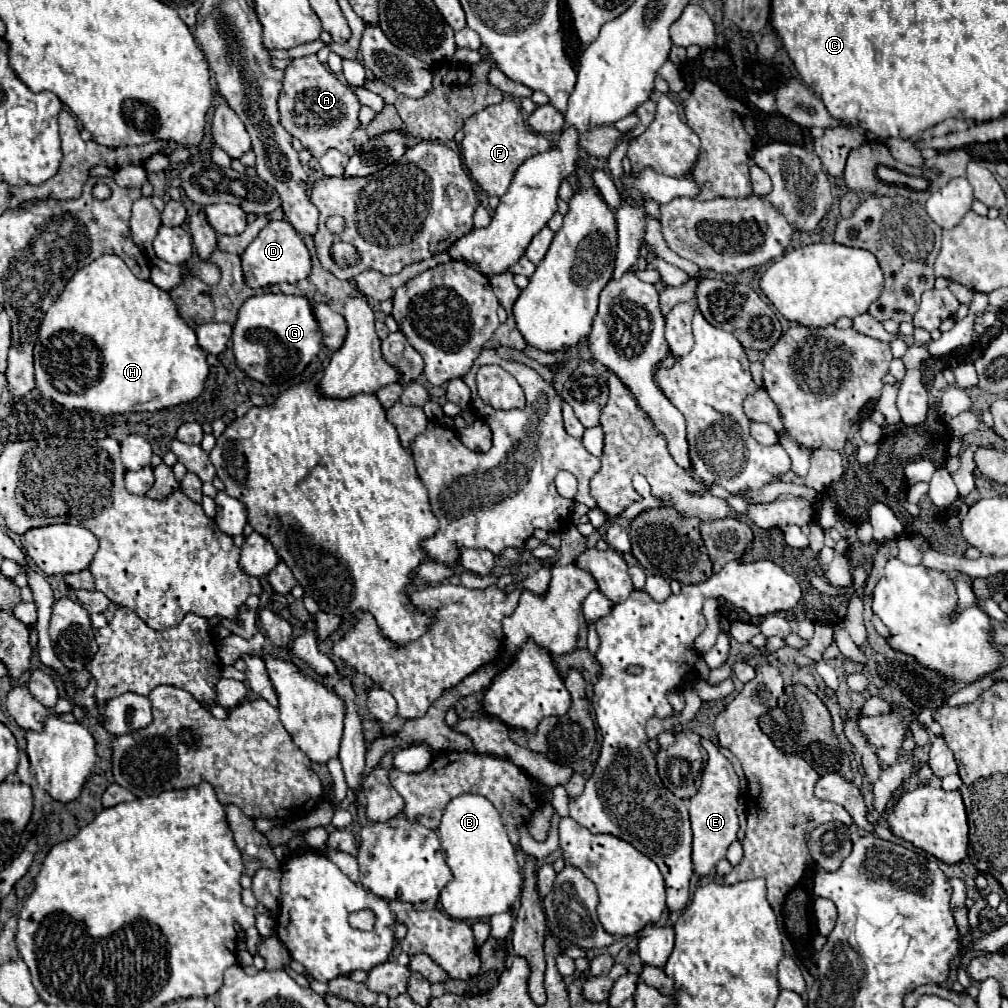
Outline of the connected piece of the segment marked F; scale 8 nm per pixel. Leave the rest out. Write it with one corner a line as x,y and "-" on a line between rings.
507,94
499,104
491,104
485,110
467,118
463,124
463,132
465,138
461,142
461,150
463,150
465,166
469,168
471,176
481,186
481,190
485,194
495,194
495,196
503,196
509,190
515,170
519,170
519,166
527,158
535,154
543,154
553,148
553,142
547,136
533,132
525,124
519,106

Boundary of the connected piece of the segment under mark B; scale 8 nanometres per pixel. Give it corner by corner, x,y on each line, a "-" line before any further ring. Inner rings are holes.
481,794
455,796
455,798
451,798
451,802
445,808
437,832
441,838
441,848
445,850
445,856
447,856
445,858
447,866
453,872
453,880
441,890
439,900
443,904
443,910
451,918
457,918
457,920
487,920
493,914
513,908
513,904
517,902
517,898
521,894
521,872
519,872
519,864
515,860
515,848
509,842
507,830
501,822
499,812
495,810
495,806

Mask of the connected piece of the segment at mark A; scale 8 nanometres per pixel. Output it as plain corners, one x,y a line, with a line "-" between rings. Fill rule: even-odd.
309,54
309,56
303,56
303,58
297,58
293,60
285,70
283,70
283,90
279,94
279,118
283,122
283,128
295,136
309,152
311,156
315,158
321,158
329,148
335,148
347,156
353,156
357,150
353,148
353,142
351,142
351,134
353,130
359,128
359,120
357,120
357,114
359,114
359,100
357,96
353,94
353,90
343,84
339,78
335,78
319,60
315,54

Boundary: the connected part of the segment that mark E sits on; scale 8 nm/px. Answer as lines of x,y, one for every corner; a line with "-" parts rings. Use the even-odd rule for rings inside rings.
701,738
701,746
707,750
709,760
701,776
699,792
689,800
689,814
691,814
691,828
693,828
693,866
699,874
709,874
715,864
725,858
729,844
737,838
739,820
737,820
737,798
739,798
739,778
733,770
733,764
719,754
717,746

